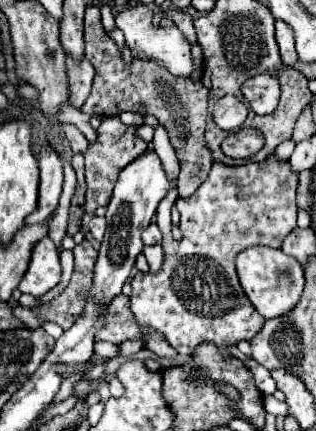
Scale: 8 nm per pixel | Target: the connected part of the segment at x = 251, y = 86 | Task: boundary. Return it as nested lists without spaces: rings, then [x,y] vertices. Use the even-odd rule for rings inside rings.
[[[260,73],[256,77],[250,77],[242,85],[242,93],[258,115],[272,113],[277,108],[280,98],[278,77],[274,73]]]

